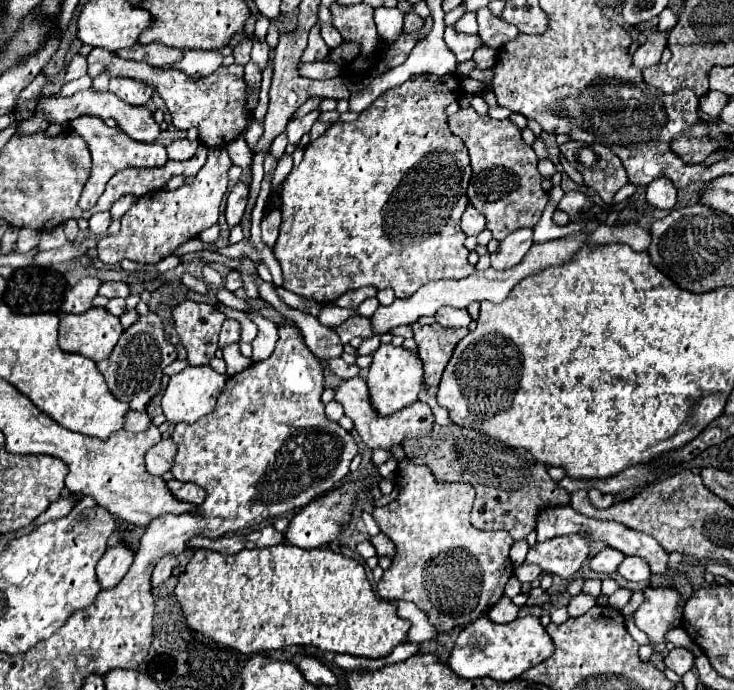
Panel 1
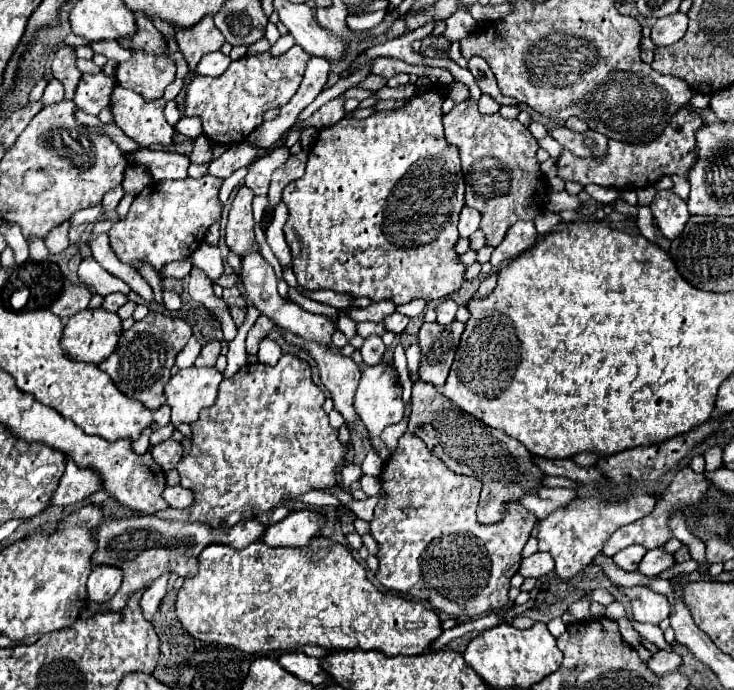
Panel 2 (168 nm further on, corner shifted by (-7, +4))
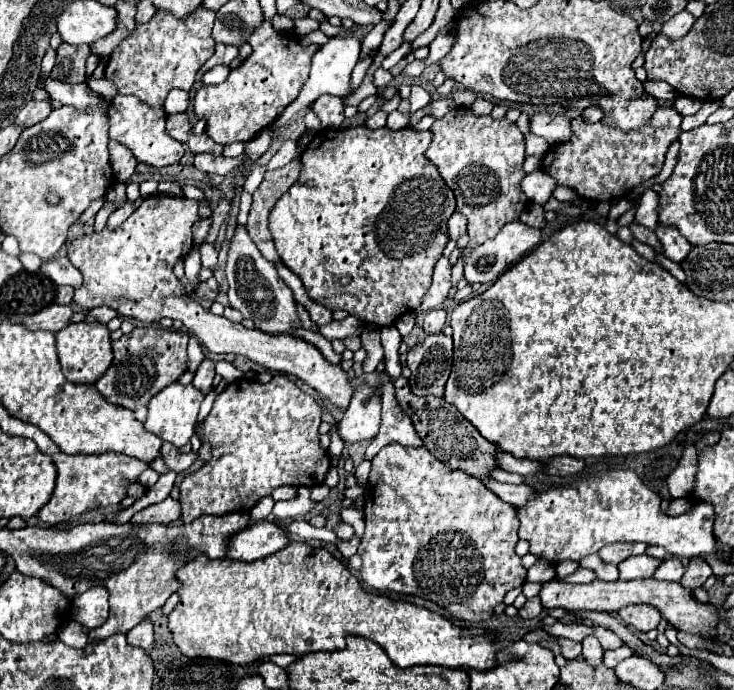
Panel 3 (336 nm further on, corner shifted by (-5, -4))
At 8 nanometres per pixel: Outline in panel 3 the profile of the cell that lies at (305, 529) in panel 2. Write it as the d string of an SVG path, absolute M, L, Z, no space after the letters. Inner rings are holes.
M258 521L230 537L226 557L234 561L258 561L286 547L286 543L288 537L284 529L268 521Z

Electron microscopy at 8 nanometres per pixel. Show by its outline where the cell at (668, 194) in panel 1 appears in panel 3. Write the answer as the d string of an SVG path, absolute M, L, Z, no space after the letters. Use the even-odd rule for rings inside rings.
M658 225L656 235L658 235L658 239L662 241L664 255L666 255L670 261L682 263L682 261L688 257L692 245L690 245L676 229L662 229L662 225Z

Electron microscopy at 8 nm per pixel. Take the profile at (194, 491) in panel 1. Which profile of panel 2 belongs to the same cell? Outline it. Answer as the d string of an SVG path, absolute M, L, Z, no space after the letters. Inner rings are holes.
M168 485L164 489L164 499L174 509L186 509L186 507L190 507L194 503L194 493L190 489L184 489L182 485L176 485L176 487Z

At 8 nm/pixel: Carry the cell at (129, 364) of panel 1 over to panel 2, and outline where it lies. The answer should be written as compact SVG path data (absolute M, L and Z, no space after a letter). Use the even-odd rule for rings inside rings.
M150 311L142 321L136 321L128 331L120 335L116 351L98 367L112 377L114 385L124 395L144 403L148 409L158 409L166 403L164 385L170 379L170 369L174 365L174 359L184 349L190 337L192 331L186 321Z

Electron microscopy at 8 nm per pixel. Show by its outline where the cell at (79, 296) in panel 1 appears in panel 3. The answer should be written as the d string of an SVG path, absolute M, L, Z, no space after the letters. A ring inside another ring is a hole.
M50 305L46 309L42 309L40 313L34 315L12 315L10 319L14 323L24 325L30 331L50 331L50 333L58 333L60 329L64 329L70 323L72 317L72 309L70 305Z

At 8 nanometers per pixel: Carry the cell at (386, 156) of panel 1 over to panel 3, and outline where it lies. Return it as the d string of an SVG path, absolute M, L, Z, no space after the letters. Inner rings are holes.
M358 125L358 127L350 127L350 129L326 129L318 137L316 135L312 137L312 141L308 143L308 147L304 149L304 153L300 157L302 169L300 169L298 181L276 201L276 205L270 211L270 233L272 233L272 241L276 245L276 251L282 257L282 263L304 281L308 295L316 303L322 303L330 311L344 309L350 315L354 315L356 319L360 319L362 323L370 323L370 325L378 325L378 327L392 325L400 315L404 315L420 305L424 293L428 291L428 287L432 283L432 269L434 269L436 261L442 257L442 249L448 243L446 221L450 219L450 213L454 213L454 209L456 209L452 191L446 187L446 183L438 175L438 169L434 169L434 165L430 165L430 161L426 161L426 157L424 157L426 145L430 145L430 131L422 131L422 133L416 133L410 129L390 131L386 127L372 131L366 125Z

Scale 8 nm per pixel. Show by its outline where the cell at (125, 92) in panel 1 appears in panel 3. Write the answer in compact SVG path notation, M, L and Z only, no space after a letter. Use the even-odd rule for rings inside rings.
M202 7L184 19L156 11L148 23L136 23L136 29L114 49L106 65L106 79L116 83L120 95L136 95L142 103L158 107L172 89L190 91L198 69L214 55L214 15L214 11Z

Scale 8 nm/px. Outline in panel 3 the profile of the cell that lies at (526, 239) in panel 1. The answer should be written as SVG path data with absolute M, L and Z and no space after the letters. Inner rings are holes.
M522 221L506 223L494 239L482 243L480 247L472 249L466 255L466 259L464 259L464 279L468 283L494 283L508 267L512 267L518 259L522 259L528 251L532 251L540 243L540 235L542 235L540 229L530 227Z

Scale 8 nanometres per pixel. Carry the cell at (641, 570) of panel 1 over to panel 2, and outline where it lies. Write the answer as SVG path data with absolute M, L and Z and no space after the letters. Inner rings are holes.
M650 549L642 557L642 561L638 565L638 573L642 573L642 575L660 575L672 563L674 563L674 557L670 553L666 553L664 549Z

